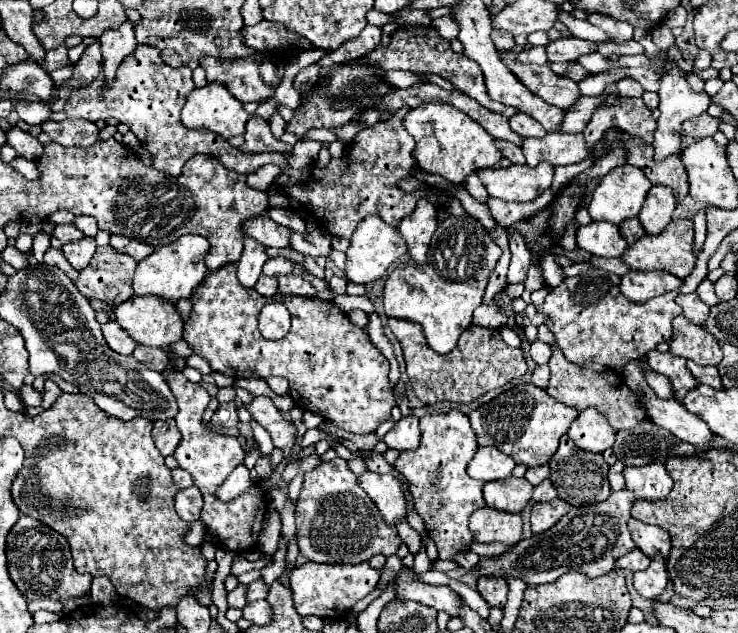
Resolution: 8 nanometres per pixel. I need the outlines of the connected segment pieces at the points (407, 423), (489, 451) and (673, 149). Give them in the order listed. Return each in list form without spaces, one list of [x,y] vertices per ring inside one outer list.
[[[403,416],[395,426],[385,434],[383,442],[393,450],[415,450],[421,440],[419,418],[417,416]]]
[[[489,446],[489,448],[479,448],[477,454],[473,456],[467,472],[471,478],[483,480],[483,482],[493,482],[493,480],[505,480],[511,476],[515,468],[515,462],[511,456],[503,454],[499,448]]]
[[[671,66],[663,76],[661,76],[661,88],[659,88],[659,110],[661,116],[657,120],[657,130],[655,130],[655,140],[653,140],[653,148],[655,148],[655,162],[665,160],[671,154],[679,154],[681,152],[681,144],[683,144],[683,136],[681,136],[681,124],[693,116],[699,116],[701,112],[707,110],[707,106],[711,104],[711,98],[701,92],[693,92],[691,86],[687,84],[685,72],[679,66]]]

